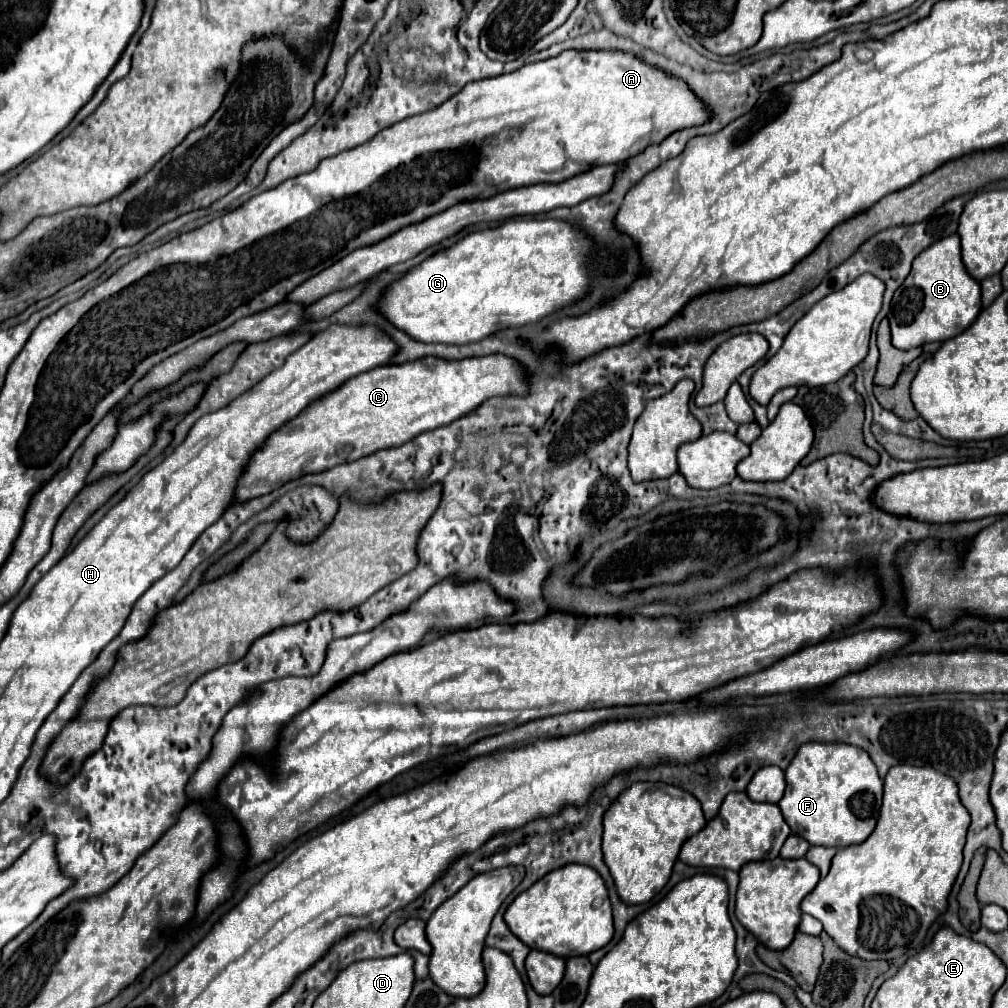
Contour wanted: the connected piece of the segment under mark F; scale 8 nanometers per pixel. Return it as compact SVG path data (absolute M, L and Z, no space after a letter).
M806 742L798 748L794 760L786 768L786 792L778 802L788 826L794 834L806 838L812 846L844 848L864 842L876 828L878 808L882 804L882 780L866 750L842 742Z

